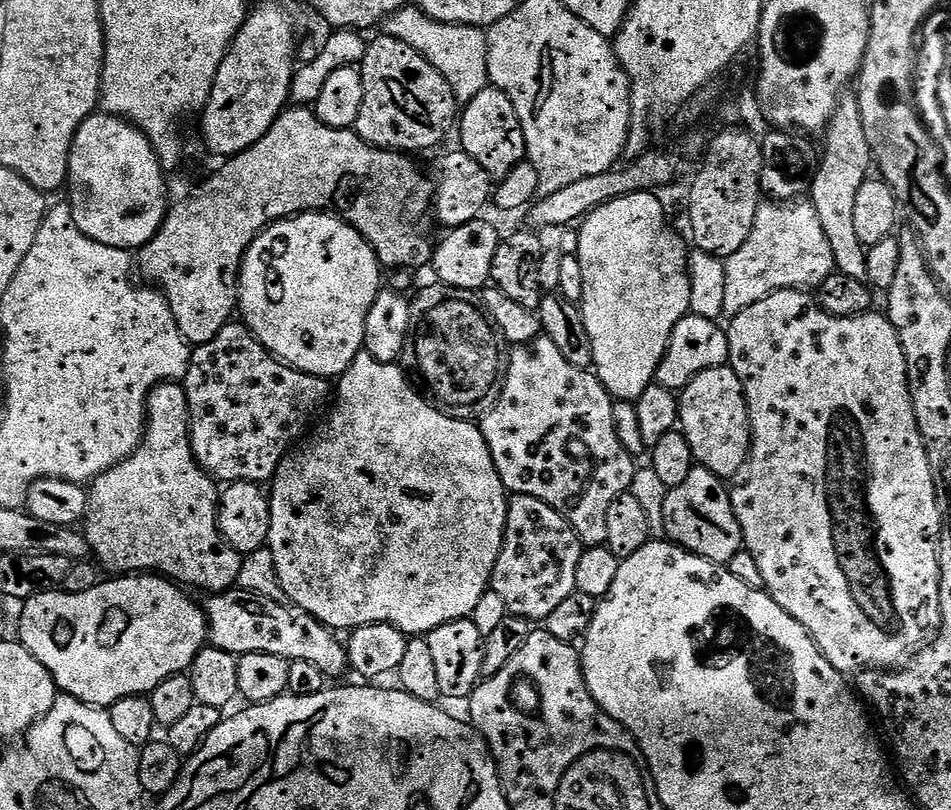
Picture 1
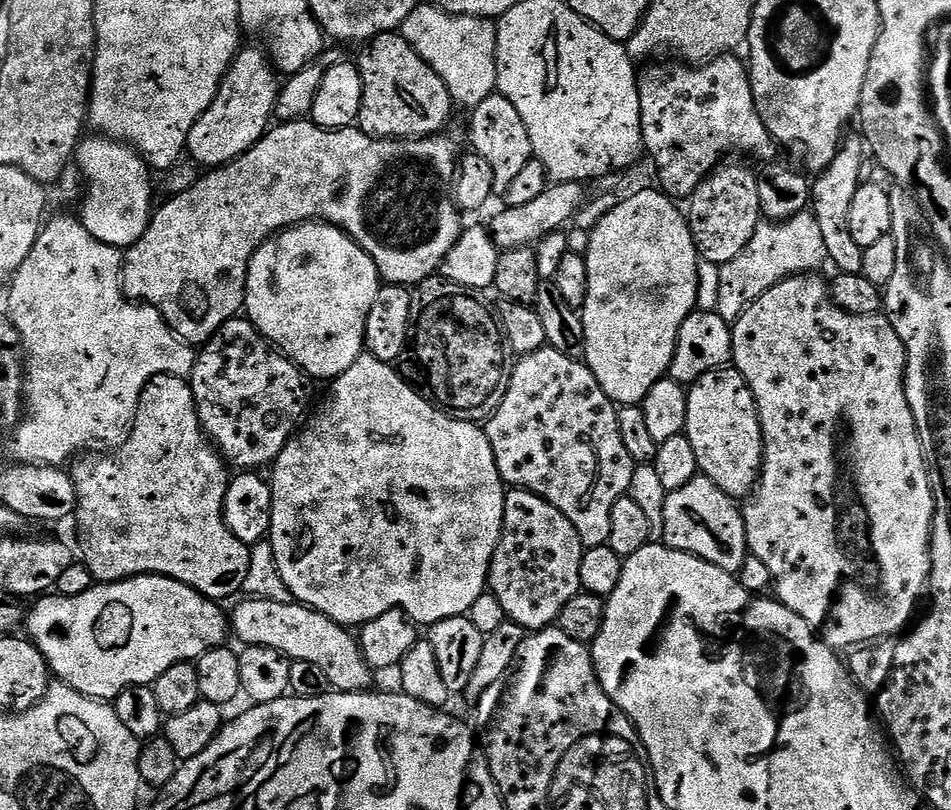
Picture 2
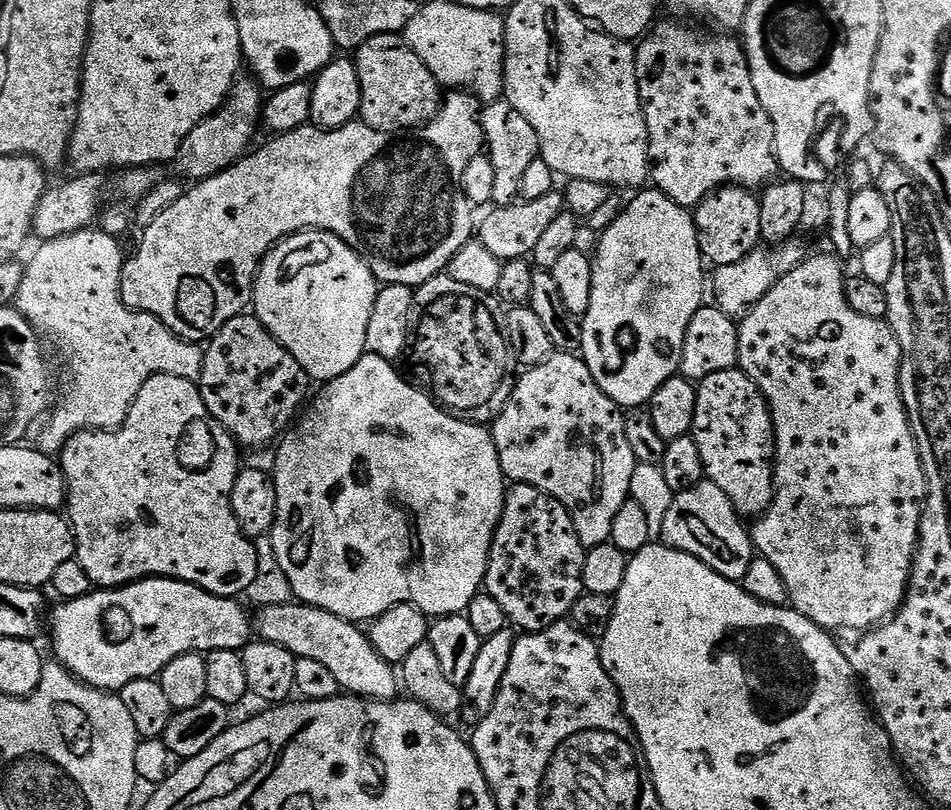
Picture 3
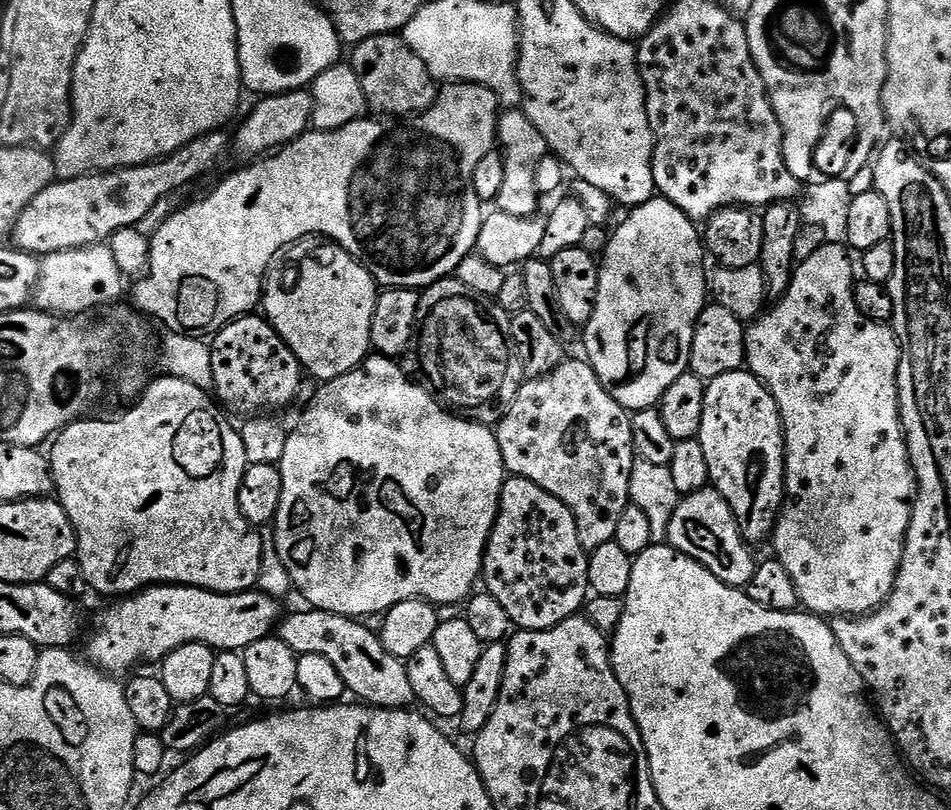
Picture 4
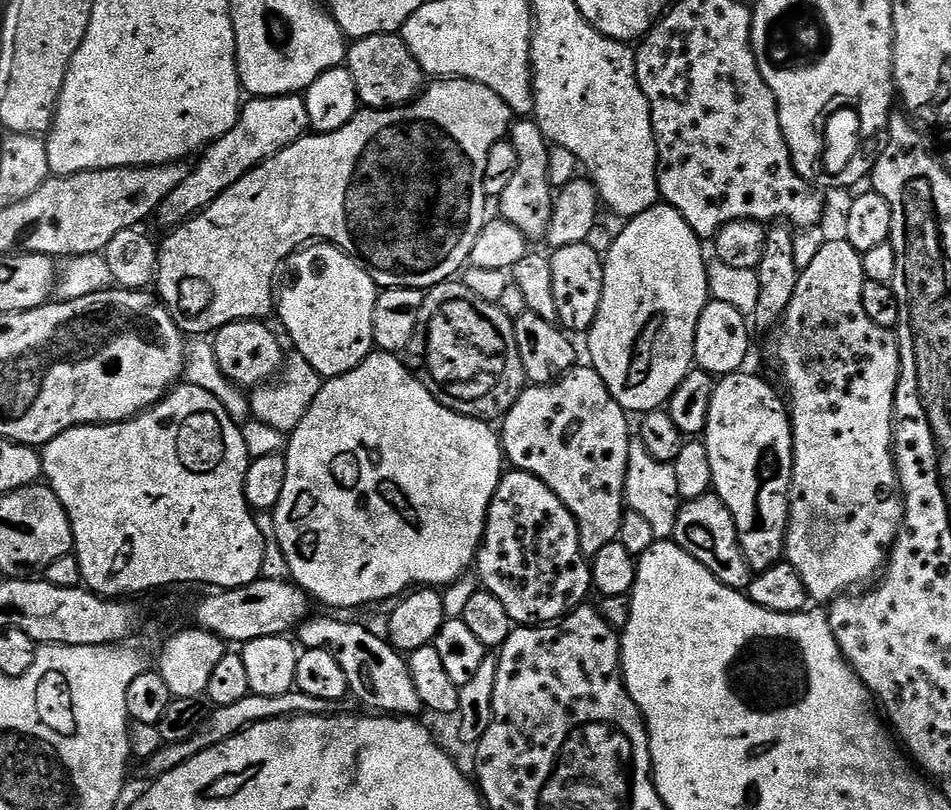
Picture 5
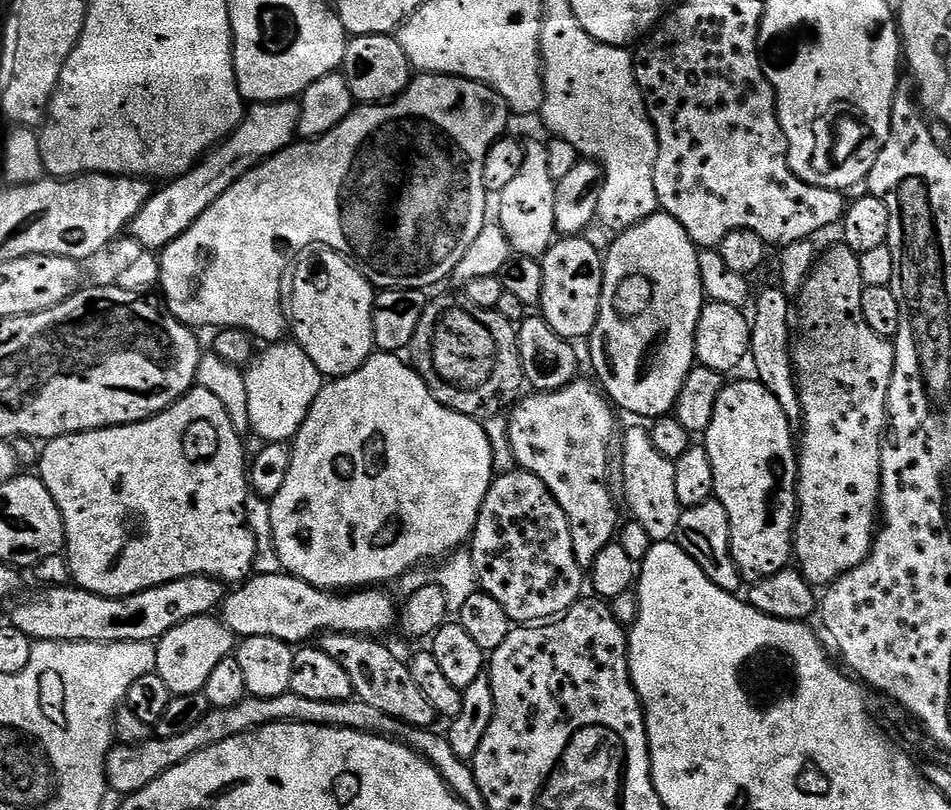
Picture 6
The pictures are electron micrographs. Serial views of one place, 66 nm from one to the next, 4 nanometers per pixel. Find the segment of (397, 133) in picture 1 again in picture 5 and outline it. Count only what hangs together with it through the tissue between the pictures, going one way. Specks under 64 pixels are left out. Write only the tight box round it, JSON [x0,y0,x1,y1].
[346,34,426,110]

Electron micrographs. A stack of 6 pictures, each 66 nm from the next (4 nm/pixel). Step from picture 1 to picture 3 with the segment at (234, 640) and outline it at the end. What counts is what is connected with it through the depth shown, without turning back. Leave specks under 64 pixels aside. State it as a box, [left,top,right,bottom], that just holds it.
[254,602,397,702]

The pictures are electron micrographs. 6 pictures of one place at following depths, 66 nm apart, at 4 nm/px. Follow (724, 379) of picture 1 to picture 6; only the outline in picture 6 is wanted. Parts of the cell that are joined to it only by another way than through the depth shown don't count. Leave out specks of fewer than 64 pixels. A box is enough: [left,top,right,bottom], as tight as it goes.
[702,378,798,582]

